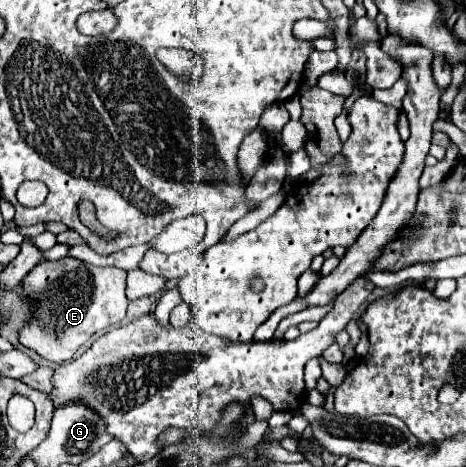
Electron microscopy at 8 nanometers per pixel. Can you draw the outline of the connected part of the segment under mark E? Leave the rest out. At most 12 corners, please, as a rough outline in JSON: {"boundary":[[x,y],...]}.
{"boundary":[[69,255],[23,279],[21,343],[53,363],[125,317],[127,271]]}

